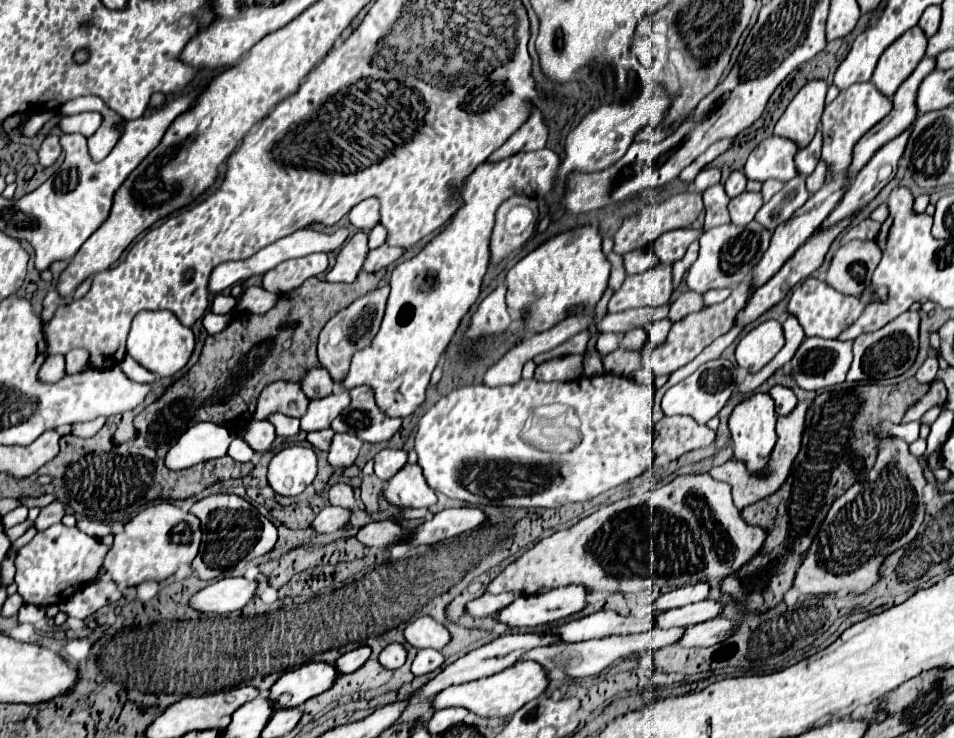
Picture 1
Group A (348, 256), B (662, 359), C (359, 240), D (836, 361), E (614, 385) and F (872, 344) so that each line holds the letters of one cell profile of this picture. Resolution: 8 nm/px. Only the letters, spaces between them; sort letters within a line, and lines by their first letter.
A C
B
D
E
F

